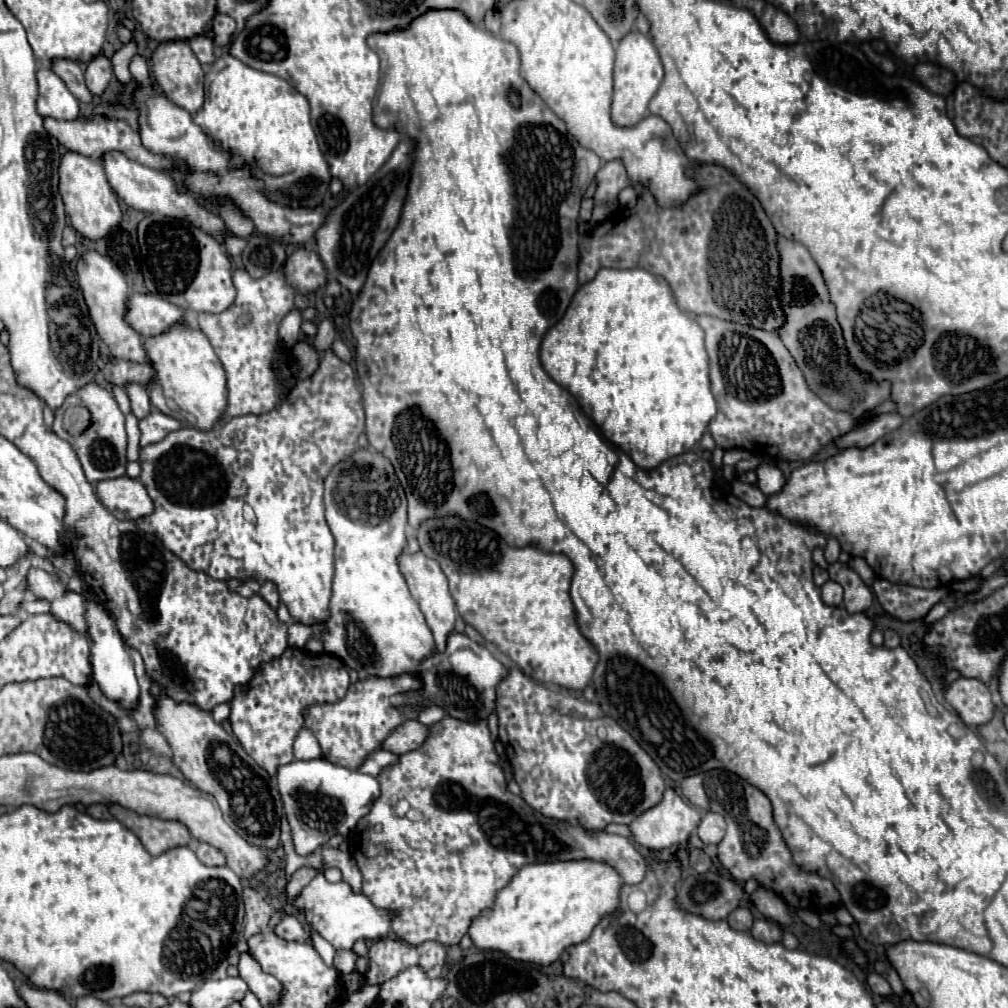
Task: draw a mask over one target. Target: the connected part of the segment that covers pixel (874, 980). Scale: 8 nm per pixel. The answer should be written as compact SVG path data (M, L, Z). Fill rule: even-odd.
M869 974L867 982L869 982L869 988L871 988L875 994L885 996L885 998L891 998L891 996L893 996L893 990L891 990L889 982L887 982L883 976L879 976L879 974Z

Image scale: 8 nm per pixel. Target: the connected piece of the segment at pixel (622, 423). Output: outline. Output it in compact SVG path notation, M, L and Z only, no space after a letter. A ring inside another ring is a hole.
M601 268L591 282L587 282L585 286L581 286L575 292L565 316L553 328L549 328L549 332L545 332L539 354L541 354L541 364L543 364L545 372L557 384L561 384L567 392L571 392L573 398L577 400L577 404L581 404L581 410L585 412L585 416L589 416L599 426L603 436L607 440L611 440L615 446L619 446L625 454L629 454L631 460L643 470L657 468L657 464L661 464L663 460L679 456L685 450L693 448L701 440L703 432L707 430L711 418L717 412L717 404L715 404L715 398L713 398L711 388L709 388L709 358L707 358L707 352L705 352L705 346L703 346L703 330L701 330L701 326L695 322L693 316L679 310L679 306L675 304L675 298L671 294L671 288L669 288L665 278L655 276L655 274L651 274L647 270L641 270L641 268L631 268L631 270Z

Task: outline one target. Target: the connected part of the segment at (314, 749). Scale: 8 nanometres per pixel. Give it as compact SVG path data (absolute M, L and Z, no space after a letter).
M301 730L297 740L295 740L295 758L297 760L313 760L313 758L321 758L321 748L315 740L315 736L309 732L309 730Z

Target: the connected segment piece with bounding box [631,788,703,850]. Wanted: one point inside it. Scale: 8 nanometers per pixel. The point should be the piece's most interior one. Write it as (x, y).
(662, 826)

